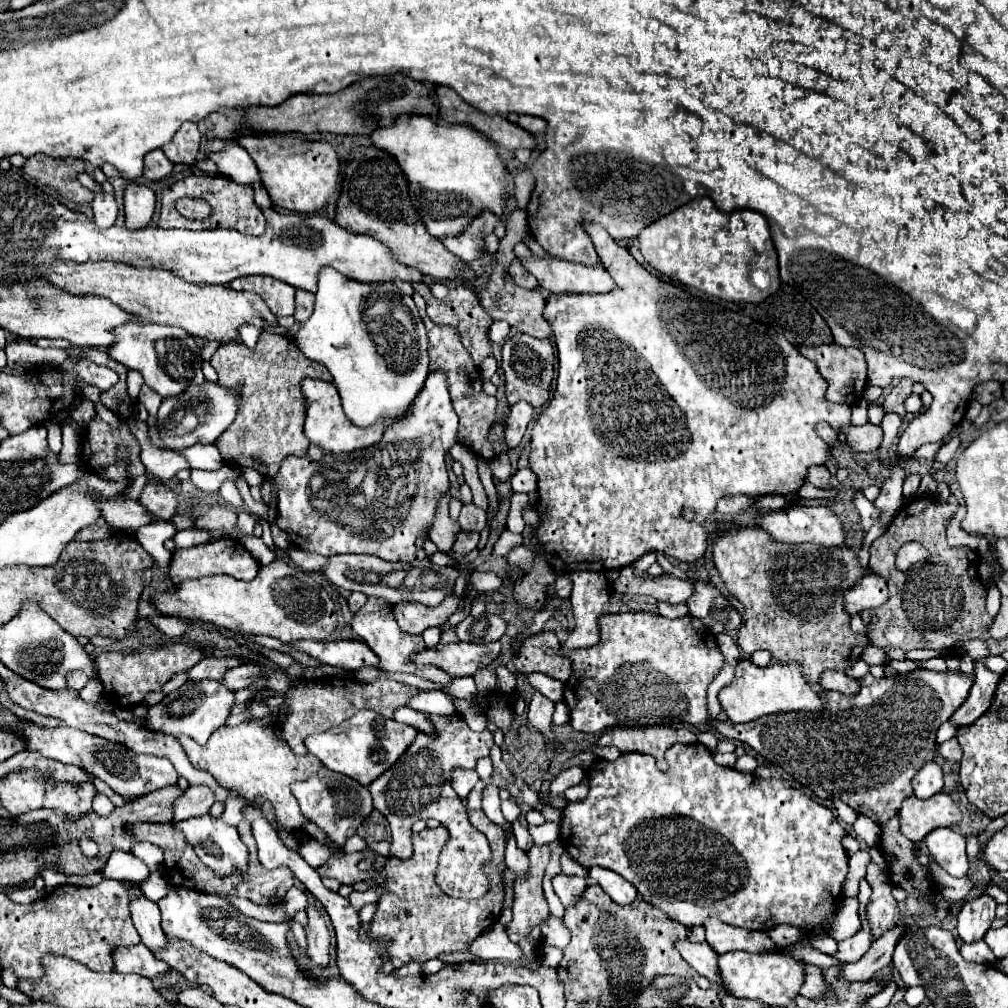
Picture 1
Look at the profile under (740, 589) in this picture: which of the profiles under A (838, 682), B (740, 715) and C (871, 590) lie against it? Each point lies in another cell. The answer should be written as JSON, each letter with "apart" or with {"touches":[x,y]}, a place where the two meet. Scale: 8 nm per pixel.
{"A":{"touches":[826,670]},"B":{"touches":[800,670]},"C":{"touches":[846,591]}}

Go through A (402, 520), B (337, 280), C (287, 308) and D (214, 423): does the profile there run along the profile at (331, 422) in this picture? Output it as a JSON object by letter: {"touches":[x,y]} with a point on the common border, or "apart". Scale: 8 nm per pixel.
{"A":{"touches":[358,448]},"B":{"touches":[345,413]},"C":"apart","D":"apart"}

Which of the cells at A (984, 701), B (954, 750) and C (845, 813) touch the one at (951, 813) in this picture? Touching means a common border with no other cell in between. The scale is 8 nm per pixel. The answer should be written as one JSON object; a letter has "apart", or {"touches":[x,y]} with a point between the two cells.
{"A":"apart","B":"apart","C":"apart"}

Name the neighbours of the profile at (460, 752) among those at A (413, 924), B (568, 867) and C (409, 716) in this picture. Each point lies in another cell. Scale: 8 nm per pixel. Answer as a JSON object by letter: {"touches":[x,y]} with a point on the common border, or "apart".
{"A":{"touches":[482,866]},"B":"apart","C":{"touches":[434,729]}}

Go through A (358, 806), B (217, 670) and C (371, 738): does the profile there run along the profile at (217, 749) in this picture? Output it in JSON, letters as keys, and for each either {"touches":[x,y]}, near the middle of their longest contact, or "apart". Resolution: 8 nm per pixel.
{"A":{"touches":[295,797]},"B":"apart","C":{"touches":[316,757]}}

